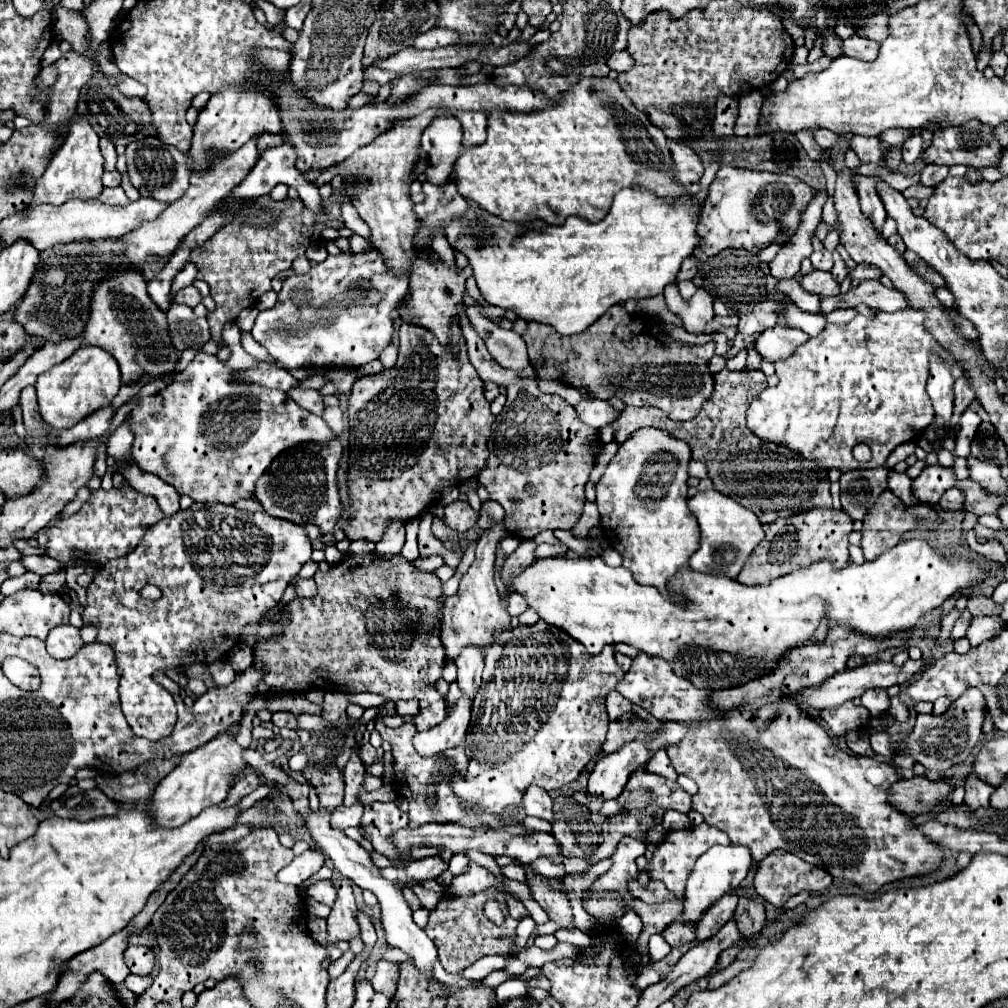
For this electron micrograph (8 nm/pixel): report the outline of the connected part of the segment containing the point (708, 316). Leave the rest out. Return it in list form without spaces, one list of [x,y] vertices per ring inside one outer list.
[[[676,282],[664,288],[668,308],[678,314],[684,322],[684,328],[692,334],[702,334],[704,326],[714,318],[712,312],[712,296],[706,290],[698,290],[690,300],[684,300],[678,292]]]

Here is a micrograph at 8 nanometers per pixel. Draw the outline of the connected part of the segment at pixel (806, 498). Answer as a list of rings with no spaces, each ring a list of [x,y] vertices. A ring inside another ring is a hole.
[[[724,368],[722,372],[714,374],[714,392],[708,398],[708,402],[702,404],[702,410],[692,420],[674,422],[660,408],[650,408],[650,406],[628,408],[626,406],[624,414],[620,416],[620,422],[612,424],[614,426],[614,440],[618,444],[622,444],[636,430],[646,428],[646,426],[660,428],[660,430],[672,434],[674,438],[684,440],[692,450],[692,460],[706,464],[708,478],[712,480],[714,490],[718,490],[720,494],[726,494],[728,498],[736,500],[744,508],[758,514],[762,524],[774,522],[776,518],[792,516],[796,512],[804,512],[804,510],[810,510],[816,506],[830,508],[832,496],[830,496],[828,472],[824,468],[816,466],[816,462],[808,460],[808,472],[806,474],[798,474],[798,472],[766,474],[766,472],[762,472],[762,468],[766,468],[768,464],[776,464],[776,462],[770,462],[768,458],[794,458],[794,456],[798,456],[796,452],[792,452],[786,446],[760,440],[746,426],[746,410],[748,410],[750,402],[766,386],[768,386],[768,382],[766,382],[764,372],[756,372],[756,370],[730,372]],[[750,458],[766,458],[766,460],[750,462]],[[750,466],[752,466],[752,470],[756,468],[754,474],[750,474]]]

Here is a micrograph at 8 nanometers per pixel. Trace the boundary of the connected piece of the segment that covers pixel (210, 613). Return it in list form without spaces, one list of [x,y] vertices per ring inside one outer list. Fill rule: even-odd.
[[[214,504],[214,506],[206,506],[202,510],[180,510],[176,512],[174,516],[170,518],[162,518],[160,522],[156,522],[154,526],[148,528],[146,536],[140,540],[140,544],[136,546],[136,550],[132,550],[130,554],[122,556],[122,558],[114,558],[114,560],[108,560],[100,572],[96,574],[94,582],[86,588],[86,606],[82,608],[82,620],[84,624],[92,624],[98,628],[98,636],[96,640],[102,642],[102,644],[108,644],[112,650],[114,650],[114,656],[116,656],[116,664],[118,664],[118,670],[120,670],[120,702],[122,702],[122,712],[130,724],[130,728],[138,734],[138,736],[144,736],[148,740],[160,740],[160,738],[166,738],[174,724],[176,724],[176,714],[172,714],[170,718],[164,718],[164,714],[156,716],[154,712],[154,680],[152,680],[152,674],[154,670],[172,670],[172,668],[188,668],[192,664],[212,664],[216,660],[226,660],[228,658],[228,652],[232,652],[238,642],[240,642],[240,634],[242,634],[242,628],[246,624],[256,624],[260,622],[260,618],[274,606],[280,604],[282,600],[282,594],[286,590],[286,586],[290,584],[290,580],[298,574],[298,570],[310,560],[310,554],[312,554],[312,546],[310,546],[310,538],[306,534],[306,530],[302,526],[296,526],[296,524],[290,524],[290,522],[284,522],[284,520],[278,520],[278,518],[272,518],[264,512],[252,512],[248,514],[248,520],[244,520],[240,516],[242,512],[236,510],[234,506],[224,506],[224,504]],[[146,584],[154,584],[162,590],[162,598],[160,600],[144,600],[140,596],[140,590],[146,586]]]

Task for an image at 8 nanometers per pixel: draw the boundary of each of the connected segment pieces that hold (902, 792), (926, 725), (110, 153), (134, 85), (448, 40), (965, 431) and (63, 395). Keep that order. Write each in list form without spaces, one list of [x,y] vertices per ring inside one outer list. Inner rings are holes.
[[[914,776],[912,780],[900,780],[890,788],[890,802],[906,814],[928,814],[940,802],[948,800],[954,790],[948,782],[932,782],[924,776]]]
[[[966,690],[942,716],[918,716],[914,730],[900,744],[904,754],[910,754],[928,770],[948,770],[964,762],[978,742],[984,722],[984,696],[980,690]]]
[[[100,138],[102,156],[106,160],[106,170],[116,170],[116,148],[108,138]]]
[[[120,74],[120,76],[122,76],[122,80],[118,80],[118,84],[120,84],[118,90],[124,96],[128,96],[128,98],[140,98],[140,100],[146,98],[146,88],[140,86],[140,82],[136,82],[136,80],[132,80],[132,78],[124,76],[124,74]]]
[[[432,28],[430,32],[418,36],[416,42],[414,42],[414,46],[416,48],[438,48],[438,46],[452,46],[458,40],[460,40],[460,36],[454,30],[446,32],[444,28]]]
[[[966,410],[966,412],[962,414],[962,418],[960,418],[960,428],[958,428],[956,438],[954,438],[954,442],[956,442],[954,454],[956,454],[956,456],[968,458],[968,454],[970,454],[970,442],[972,442],[972,438],[974,438],[980,422],[982,422],[982,420],[980,420],[980,416],[978,416],[974,410]]]
[[[82,346],[70,358],[52,366],[48,372],[40,374],[36,382],[40,414],[44,422],[48,422],[56,430],[72,428],[76,422],[88,418],[92,412],[110,406],[120,386],[122,382],[118,362],[102,348]]]

